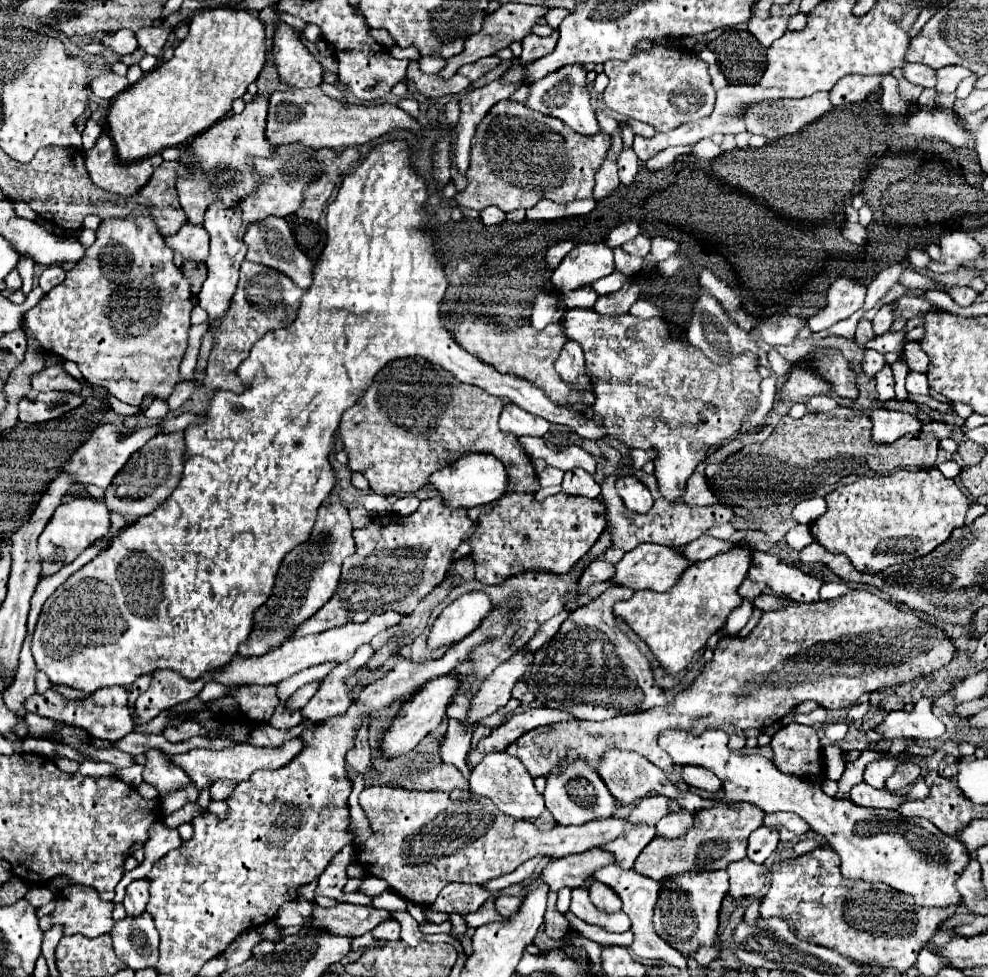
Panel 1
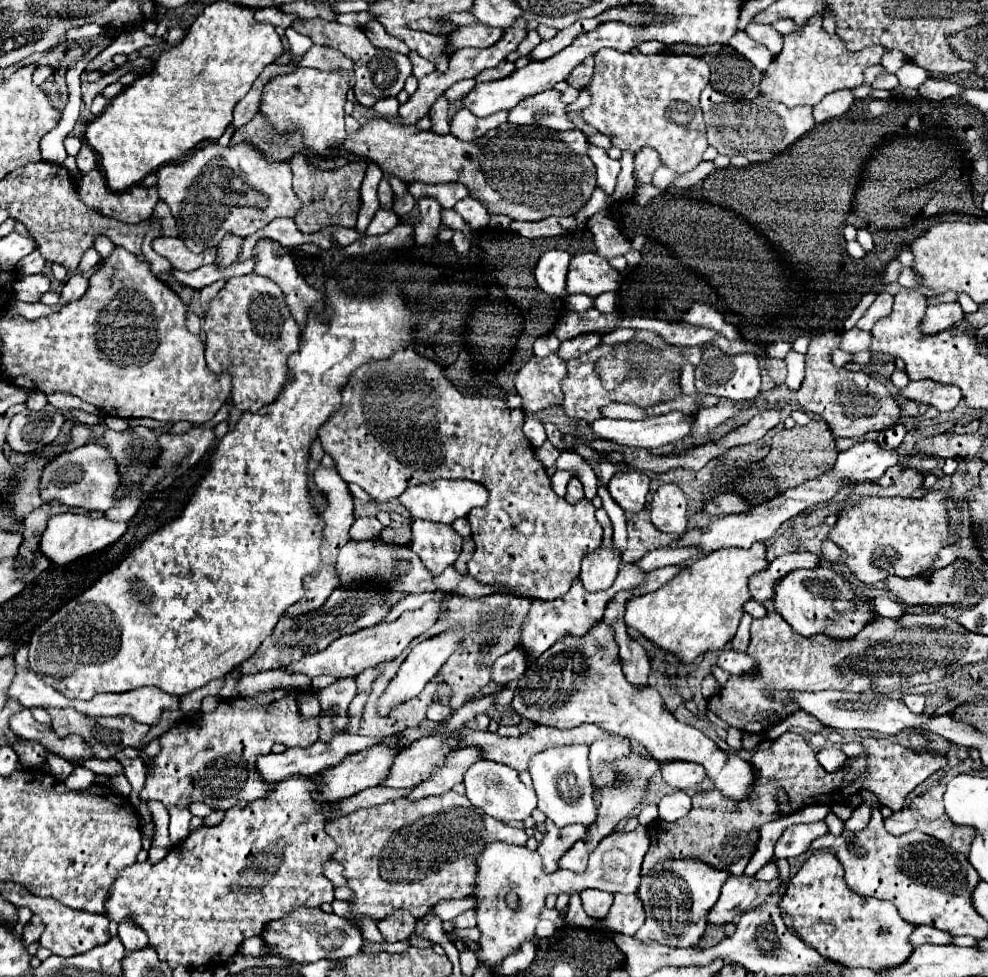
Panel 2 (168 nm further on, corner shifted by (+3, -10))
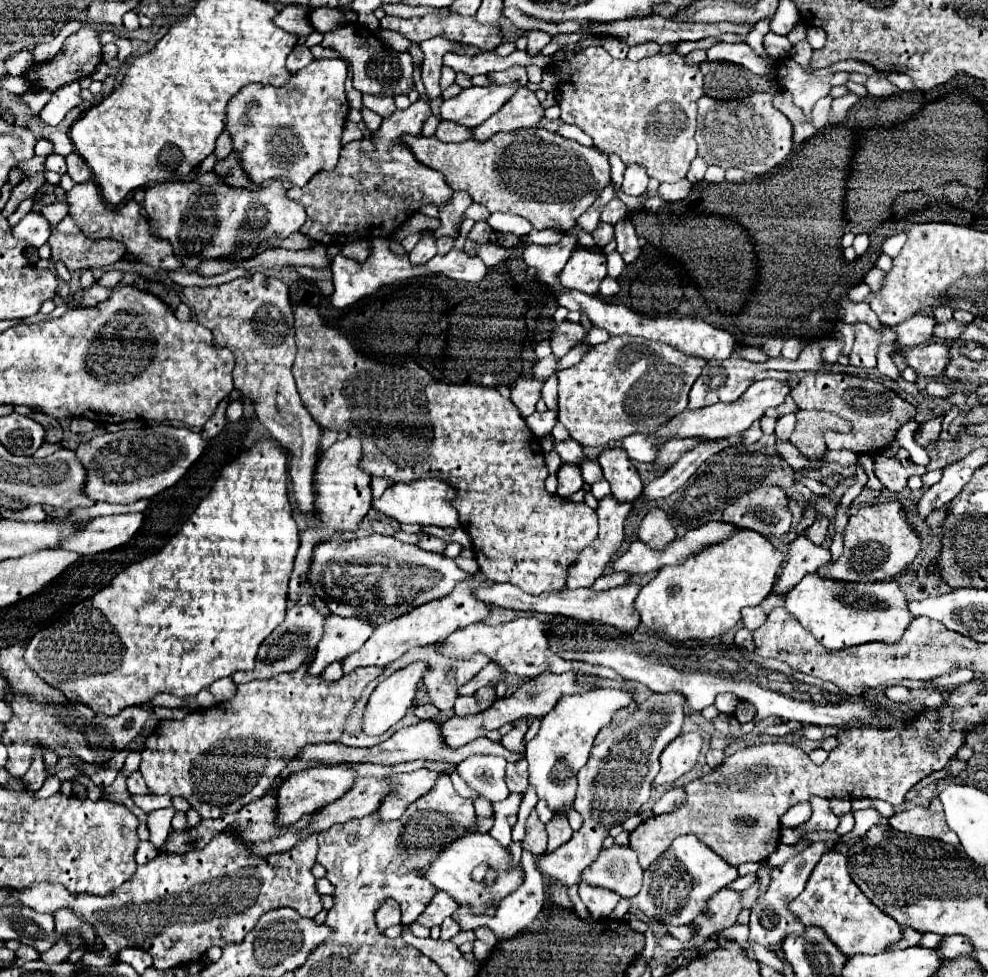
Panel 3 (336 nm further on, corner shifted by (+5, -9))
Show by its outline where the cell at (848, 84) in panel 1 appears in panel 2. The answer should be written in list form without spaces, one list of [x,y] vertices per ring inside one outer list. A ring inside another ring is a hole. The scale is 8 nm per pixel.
[[[849,88],[831,92],[825,100],[821,100],[815,106],[815,120],[825,122],[825,120],[831,120],[831,118],[843,116],[853,102],[855,102],[855,96],[853,96],[853,92]]]

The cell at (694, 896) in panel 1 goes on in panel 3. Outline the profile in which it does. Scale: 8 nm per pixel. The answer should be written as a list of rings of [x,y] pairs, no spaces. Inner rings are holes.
[[[681,835],[673,839],[669,849],[655,859],[643,877],[643,889],[633,899],[624,899],[617,904],[610,918],[621,920],[630,907],[637,907],[643,915],[653,921],[669,925],[689,925],[705,907],[705,901],[717,891],[735,881],[737,867],[721,859],[713,849],[709,849],[697,835]]]

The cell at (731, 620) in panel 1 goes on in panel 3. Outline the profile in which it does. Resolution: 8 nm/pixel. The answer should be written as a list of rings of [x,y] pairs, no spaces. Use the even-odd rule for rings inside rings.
[[[747,607],[745,611],[741,611],[741,615],[747,629],[757,629],[765,621],[765,613],[761,611],[761,607]]]

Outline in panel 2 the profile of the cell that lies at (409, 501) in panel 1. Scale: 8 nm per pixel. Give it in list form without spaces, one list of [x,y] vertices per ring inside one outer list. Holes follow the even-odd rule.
[[[435,480],[429,484],[411,486],[399,496],[399,502],[411,512],[413,518],[423,518],[423,520],[431,520],[431,522],[445,522],[445,524],[451,524],[453,520],[467,516],[477,506],[485,506],[487,500],[489,500],[487,488],[479,482],[473,482],[473,480]]]

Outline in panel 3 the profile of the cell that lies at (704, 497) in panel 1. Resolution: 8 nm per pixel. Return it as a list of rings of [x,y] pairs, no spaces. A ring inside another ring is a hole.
[[[761,487],[745,493],[723,511],[723,521],[747,527],[767,539],[781,537],[791,529],[789,497],[781,487]]]

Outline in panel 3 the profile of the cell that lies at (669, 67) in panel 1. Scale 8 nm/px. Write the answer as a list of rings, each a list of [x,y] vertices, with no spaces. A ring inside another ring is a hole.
[[[603,47],[565,51],[557,61],[555,57],[545,55],[531,57],[523,51],[513,51],[507,57],[501,57],[495,51],[479,53],[475,57],[447,53],[445,65],[453,67],[453,71],[465,71],[469,77],[505,71],[513,65],[537,65],[553,71],[561,95],[561,121],[583,129],[601,153],[615,153],[625,165],[643,165],[647,175],[659,183],[683,179],[691,161],[697,157],[693,135],[697,99],[703,95],[703,75],[699,67],[685,67],[685,57],[677,53],[659,53],[637,63],[613,59]]]

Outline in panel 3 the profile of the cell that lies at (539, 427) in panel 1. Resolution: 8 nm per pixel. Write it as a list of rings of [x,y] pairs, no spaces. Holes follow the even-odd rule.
[[[547,409],[547,411],[543,411],[543,413],[535,411],[535,413],[529,415],[529,419],[525,419],[525,421],[527,421],[529,429],[533,431],[533,435],[543,437],[543,435],[549,435],[551,429],[555,427],[555,423],[557,423],[557,413],[551,411],[551,409]]]

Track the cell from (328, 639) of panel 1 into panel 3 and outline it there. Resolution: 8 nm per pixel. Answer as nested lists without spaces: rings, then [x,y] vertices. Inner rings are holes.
[[[477,571],[471,579],[467,581],[461,581],[455,585],[455,589],[441,597],[441,599],[435,599],[435,601],[429,601],[389,623],[383,623],[379,625],[373,635],[369,637],[369,641],[355,653],[351,653],[349,657],[343,659],[343,671],[349,673],[349,671],[355,671],[357,667],[369,667],[369,665],[375,665],[375,667],[385,667],[389,663],[393,663],[395,659],[399,659],[403,653],[407,653],[409,649],[417,647],[417,645],[431,645],[431,643],[437,643],[445,637],[449,637],[453,631],[461,629],[461,627],[467,627],[471,623],[479,623],[483,621],[489,613],[491,613],[491,605],[483,603],[481,599],[475,597],[475,589],[477,587],[491,587],[493,581],[489,581],[487,577],[483,577],[481,571]]]

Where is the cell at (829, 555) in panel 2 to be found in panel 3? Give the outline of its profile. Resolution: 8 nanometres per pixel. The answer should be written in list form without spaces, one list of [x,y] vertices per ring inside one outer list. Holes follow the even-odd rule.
[[[817,515],[815,523],[811,525],[811,529],[807,531],[807,537],[813,543],[823,543],[827,537],[827,529],[829,529],[829,517],[827,515]]]

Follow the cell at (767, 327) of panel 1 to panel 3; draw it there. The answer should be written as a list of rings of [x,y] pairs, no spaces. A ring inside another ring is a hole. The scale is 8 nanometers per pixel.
[[[633,335],[611,337],[605,343],[599,343],[589,349],[589,353],[573,367],[557,373],[559,379],[559,421],[583,447],[601,447],[605,449],[611,441],[621,441],[627,435],[635,433],[653,433],[675,415],[687,409],[687,395],[695,379],[705,367],[705,359],[691,359],[691,355],[681,355],[665,343],[653,343],[647,339],[633,339]]]

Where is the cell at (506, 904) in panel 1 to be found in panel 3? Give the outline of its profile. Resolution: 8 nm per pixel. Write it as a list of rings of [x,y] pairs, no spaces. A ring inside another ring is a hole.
[[[447,917],[443,921],[443,925],[441,925],[441,941],[447,941],[447,939],[451,939],[457,933],[459,933],[459,925],[451,917]]]

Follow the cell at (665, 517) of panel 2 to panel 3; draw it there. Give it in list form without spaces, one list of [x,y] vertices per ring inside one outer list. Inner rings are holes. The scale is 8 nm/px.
[[[651,509],[639,525],[637,539],[655,551],[661,551],[675,539],[675,525],[667,513],[661,509]]]

